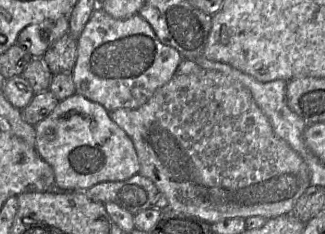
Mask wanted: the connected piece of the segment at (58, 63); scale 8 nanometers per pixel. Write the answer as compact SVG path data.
M69 33L55 41L42 57L52 74L71 73L76 59L77 41Z

